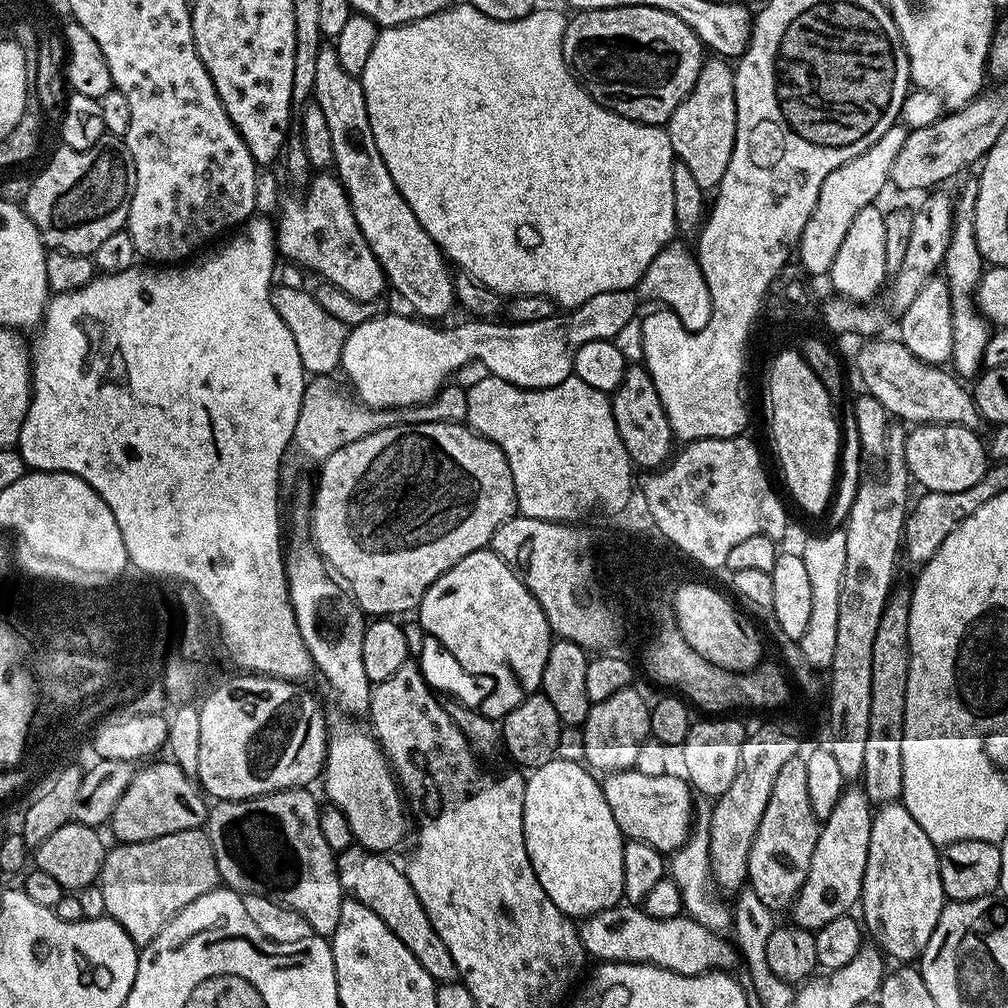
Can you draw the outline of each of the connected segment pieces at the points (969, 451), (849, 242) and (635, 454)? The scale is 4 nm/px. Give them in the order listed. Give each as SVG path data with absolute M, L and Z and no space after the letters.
M922 424L913 427L907 433L904 441L904 453L908 463L908 471L911 479L921 484L921 489L930 492L949 492L950 490L967 490L974 486L978 478L990 466L990 456L986 451L986 444L983 439L976 437L977 433L970 428L963 428L957 424Z
M873 206L858 210L854 214L854 222L850 222L850 230L846 230L846 238L842 238L842 246L838 246L838 254L834 254L834 262L830 279L836 287L835 291L846 300L868 302L884 284L884 276L889 275L886 266L886 222L884 212Z
M643 366L625 367L622 382L611 393L610 399L622 446L626 446L633 465L637 469L656 470L669 463L674 452L672 427L666 418L666 410L662 410L662 398L658 398L658 390L654 390L648 369Z

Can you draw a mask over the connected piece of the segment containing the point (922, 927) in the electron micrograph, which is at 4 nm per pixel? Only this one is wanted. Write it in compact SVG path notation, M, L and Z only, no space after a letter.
M902 802L883 804L874 813L870 830L870 850L866 858L866 874L860 891L859 907L864 908L862 924L867 935L896 962L915 961L926 950L934 926L946 903L942 878L940 877L940 854L926 835L926 830L914 821L913 815Z

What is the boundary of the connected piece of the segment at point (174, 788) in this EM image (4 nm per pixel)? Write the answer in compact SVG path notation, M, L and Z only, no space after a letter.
M171 762L152 764L135 773L132 785L118 798L110 829L121 844L137 844L147 840L157 840L170 834L186 830L200 830L205 827L210 811L209 801L199 783L187 776L178 765Z

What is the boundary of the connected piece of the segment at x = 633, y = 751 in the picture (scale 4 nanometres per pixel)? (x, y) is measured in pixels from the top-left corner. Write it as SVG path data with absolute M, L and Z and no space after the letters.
M629 686L618 690L618 694L610 694L606 702L598 702L588 711L582 727L586 738L584 760L589 769L600 774L635 769L638 750L650 736L650 704L644 701L642 693L634 689Z

